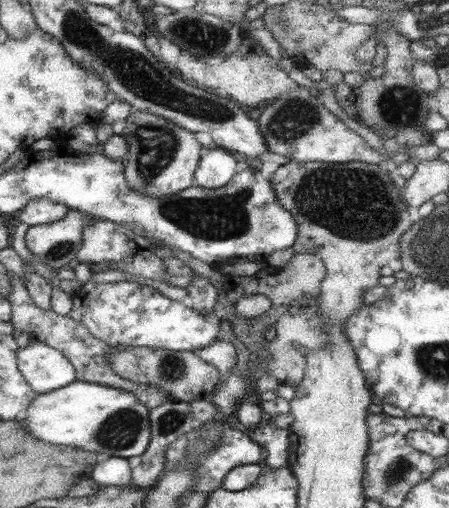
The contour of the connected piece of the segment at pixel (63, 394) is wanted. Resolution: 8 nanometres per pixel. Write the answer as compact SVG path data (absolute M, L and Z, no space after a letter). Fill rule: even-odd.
M79 380L50 393L38 393L23 417L22 426L29 435L42 442L93 452L101 455L103 460L115 456L129 460L138 458L149 449L152 438L150 408L137 394Z

